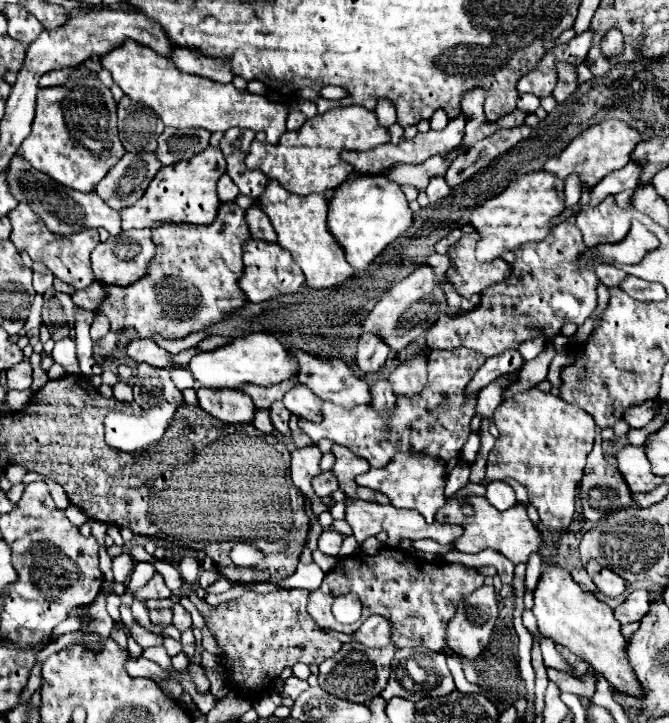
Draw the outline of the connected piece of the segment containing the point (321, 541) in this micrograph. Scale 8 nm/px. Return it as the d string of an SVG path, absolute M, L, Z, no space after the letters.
M328 528L318 538L318 550L322 550L324 554L330 554L330 556L338 556L338 550L342 546L342 540L344 540L342 534L338 534L336 530Z

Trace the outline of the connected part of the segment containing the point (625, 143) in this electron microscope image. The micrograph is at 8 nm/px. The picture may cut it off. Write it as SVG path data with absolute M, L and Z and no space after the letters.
M604 120L600 124L594 124L590 128L586 128L580 136L576 136L558 156L550 158L544 164L544 170L566 178L568 174L578 174L588 186L596 186L606 174L620 170L622 166L626 166L630 162L630 154L632 148L636 148L636 144L642 140L640 132L632 126L628 126L622 120Z

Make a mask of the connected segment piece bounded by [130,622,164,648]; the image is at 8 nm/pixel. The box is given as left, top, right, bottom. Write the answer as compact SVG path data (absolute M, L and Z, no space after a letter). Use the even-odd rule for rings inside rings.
M132 622L132 630L130 630L130 632L132 632L134 640L136 640L142 648L148 648L148 646L160 646L162 640L164 640L160 634L154 634L154 632L142 628L142 626L136 624L136 622Z

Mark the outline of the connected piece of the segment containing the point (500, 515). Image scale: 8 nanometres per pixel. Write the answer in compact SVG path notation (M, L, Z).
M466 496L466 500L474 506L476 514L472 518L460 514L460 500L446 502L444 508L440 508L440 512L436 512L438 522L452 522L452 524L462 524L464 526L464 534L460 536L460 540L454 542L454 546L460 552L478 554L480 550L492 548L492 550L504 554L514 564L526 564L532 552L542 552L546 548L544 534L532 524L524 506L512 506L508 510L500 512L500 510L492 508L482 496Z

